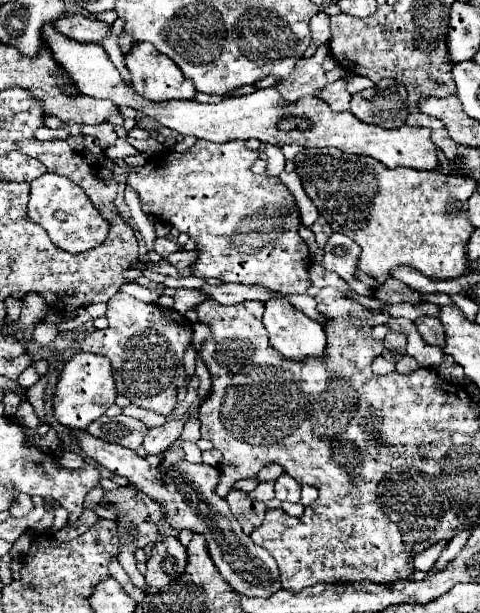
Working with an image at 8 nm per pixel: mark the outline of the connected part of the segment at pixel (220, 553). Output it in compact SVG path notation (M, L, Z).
M74 430L72 432L84 450L88 458L94 462L102 464L110 472L118 476L126 476L130 484L140 488L144 494L148 494L156 504L160 504L162 512L168 516L172 528L178 530L192 530L198 534L206 536L208 542L208 552L224 576L224 580L244 596L270 596L278 592L280 586L280 572L276 566L276 560L258 544L252 542L250 536L246 536L238 524L238 520L232 516L230 506L226 504L224 498L220 498L214 490L220 482L220 472L214 466L208 464L190 464L190 462L180 462L170 466L166 472L158 466L150 466L144 458L140 458L134 450L128 450L118 444L104 442L100 438L90 436L84 430Z

